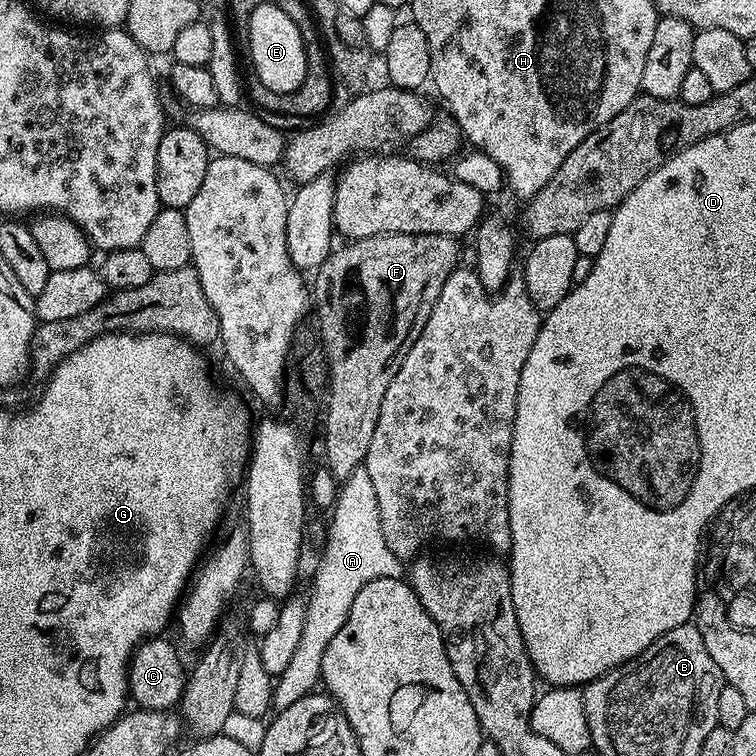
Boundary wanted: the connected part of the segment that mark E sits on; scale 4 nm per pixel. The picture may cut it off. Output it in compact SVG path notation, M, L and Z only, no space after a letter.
M275 2L257 6L250 14L246 37L248 52L252 55L252 68L262 87L269 88L269 93L279 94L293 92L302 86L302 78L306 78L308 69L306 50L302 34L287 16L286 10L282 10Z

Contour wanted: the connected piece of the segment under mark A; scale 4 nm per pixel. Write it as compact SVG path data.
M361 466L340 484L336 504L330 509L332 521L328 524L328 549L312 576L312 593L307 593L306 622L302 622L302 638L298 641L298 650L293 654L286 670L275 681L272 690L272 708L279 710L294 706L298 698L307 696L321 683L322 654L330 646L330 638L342 630L342 622L358 598L358 590L366 582L378 578L401 579L406 572L405 561L399 560L386 546L382 538L382 518L378 518L378 498L374 494L374 485L370 483L370 474Z

